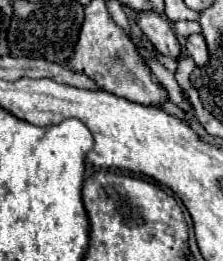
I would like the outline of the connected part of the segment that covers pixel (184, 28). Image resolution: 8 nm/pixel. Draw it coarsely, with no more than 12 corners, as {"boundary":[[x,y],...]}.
{"boundary":[[178,21],[174,33],[176,39],[184,39],[192,33],[200,33],[200,25],[196,21]]}

